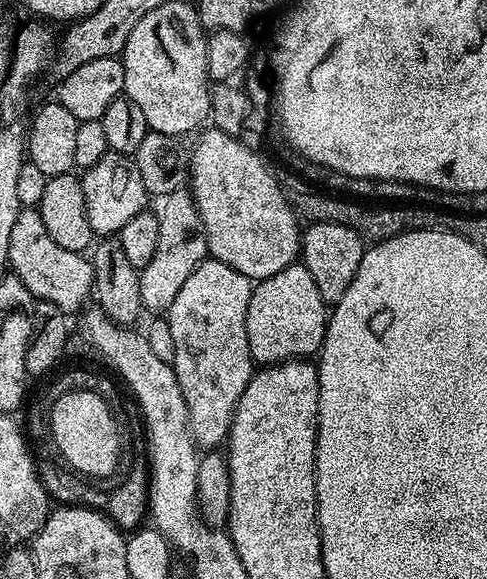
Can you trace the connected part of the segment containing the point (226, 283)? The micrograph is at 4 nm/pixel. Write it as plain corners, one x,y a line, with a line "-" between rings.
208,257
193,269
193,273
189,273
189,281
181,285
177,297
173,297
173,305
165,312
175,350
170,365
175,371
177,385
181,387
181,397
185,399
187,430
191,432
196,448
215,449
226,440
237,401
241,393
245,393
245,385
252,377
253,360
245,329
252,286
252,280
237,273
237,269

